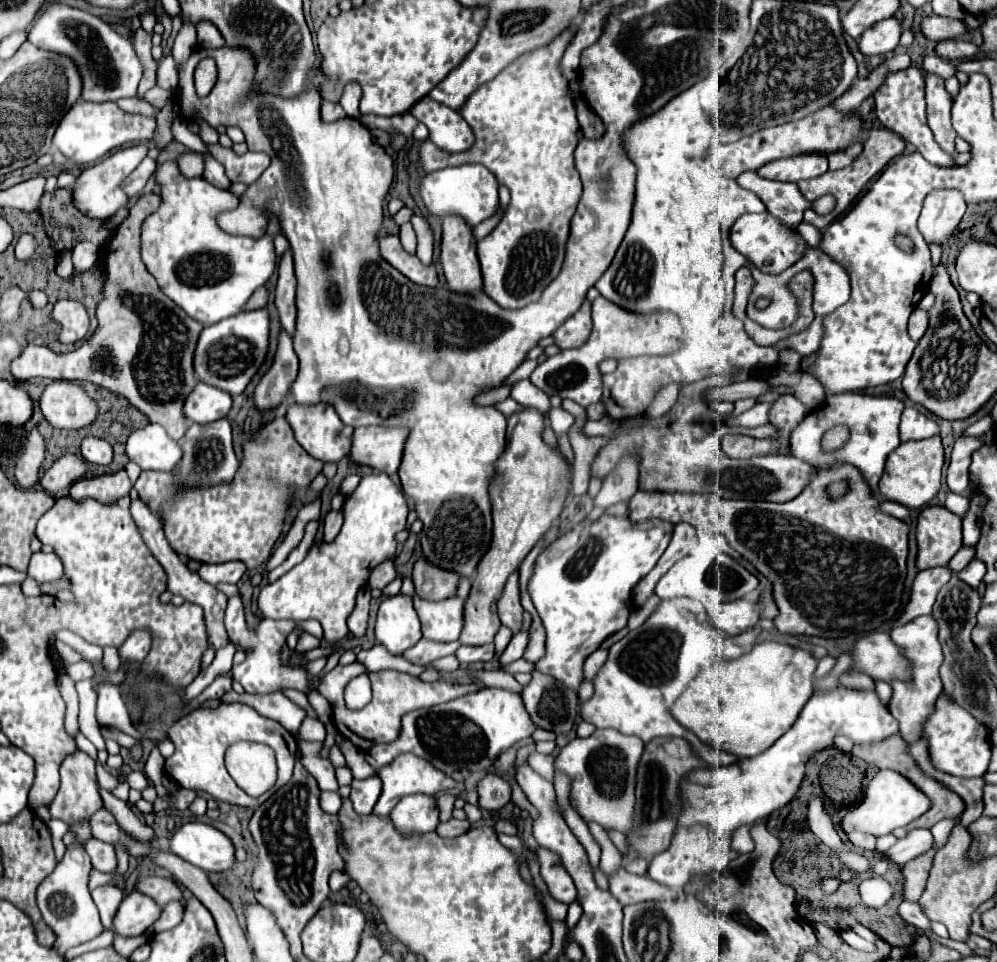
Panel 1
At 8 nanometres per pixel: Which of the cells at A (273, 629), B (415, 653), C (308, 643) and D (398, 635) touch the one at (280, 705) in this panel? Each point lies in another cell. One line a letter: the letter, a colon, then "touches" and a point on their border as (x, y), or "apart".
A: touches (262, 694)
B: apart
C: apart
D: apart

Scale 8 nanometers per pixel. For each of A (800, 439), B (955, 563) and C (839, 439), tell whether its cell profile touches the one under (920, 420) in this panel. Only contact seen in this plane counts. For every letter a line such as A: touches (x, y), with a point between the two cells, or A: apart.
A: touches (899, 424)
B: apart
C: apart

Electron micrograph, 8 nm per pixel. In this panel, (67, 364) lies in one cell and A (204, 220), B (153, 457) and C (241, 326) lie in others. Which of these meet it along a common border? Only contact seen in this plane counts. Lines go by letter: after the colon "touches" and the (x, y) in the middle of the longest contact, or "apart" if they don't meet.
A: touches (153, 276)
B: touches (165, 431)
C: touches (193, 356)

